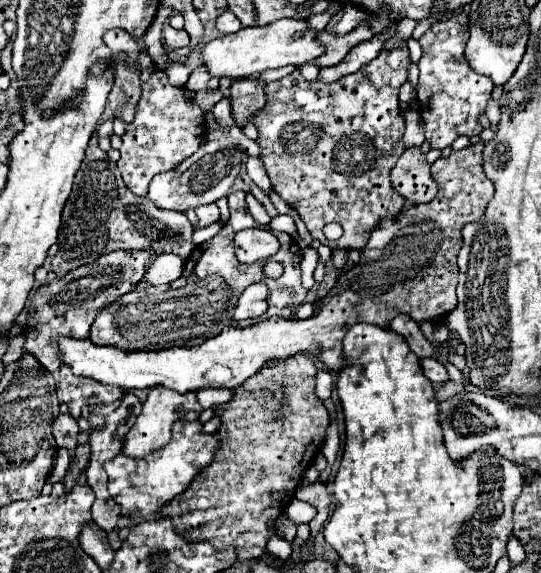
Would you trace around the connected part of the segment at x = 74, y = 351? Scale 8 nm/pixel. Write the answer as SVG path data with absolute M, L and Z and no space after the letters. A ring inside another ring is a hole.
M478 142L476 146L468 146L466 150L452 152L448 158L438 158L432 164L432 176L438 180L438 194L434 200L426 204L416 204L406 208L404 212L396 216L386 216L380 224L380 228L374 228L366 248L360 254L360 260L346 270L330 294L326 294L320 302L320 306L314 310L314 314L306 320L286 320L286 318L268 318L264 322L258 322L254 326L234 326L228 324L224 326L222 334L208 338L202 346L198 348L166 348L166 350L122 350L114 346L98 346L88 338L60 338L60 360L62 364L70 366L76 376L92 378L102 384L112 384L120 386L124 390L136 390L136 388L154 388L154 386L164 386L176 392L190 392L190 390L200 390L200 388L230 388L234 390L240 386L244 380L260 372L268 362L280 362L286 360L294 354L308 352L314 354L328 370L340 372L346 362L344 362L344 352L342 352L342 340L346 332L358 324L358 322L368 322L376 324L380 328L390 330L390 322L398 314L408 314L418 326L422 322L430 324L440 324L448 312L456 308L456 282L458 282L458 266L456 266L456 256L462 248L462 226L468 222L478 220L488 202L494 196L494 184L486 178L482 170L482 150L484 144Z

